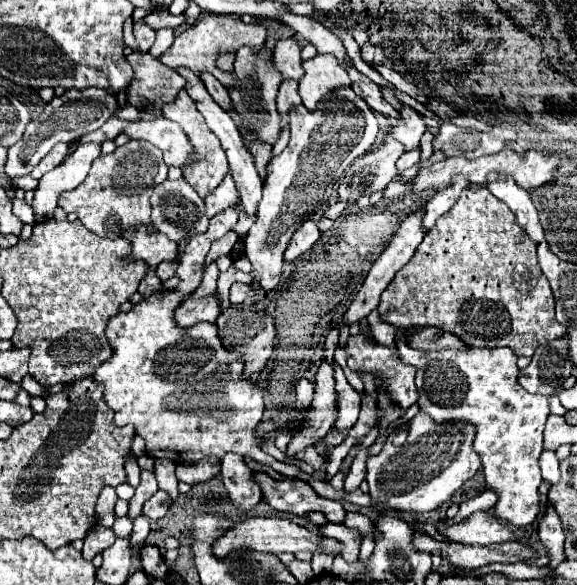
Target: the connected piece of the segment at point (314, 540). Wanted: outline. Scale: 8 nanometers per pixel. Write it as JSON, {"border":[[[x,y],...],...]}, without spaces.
{"border":[[[248,517],[246,521],[234,525],[224,537],[214,543],[214,555],[220,559],[226,557],[228,551],[232,549],[256,549],[256,551],[266,551],[266,553],[298,553],[298,551],[310,551],[310,553],[324,553],[324,555],[340,555],[342,553],[342,543],[332,539],[332,537],[320,537],[314,531],[300,527],[288,519],[280,517]]]}

